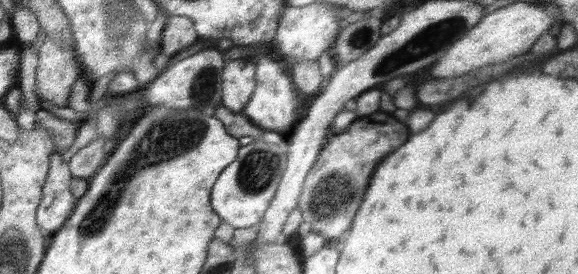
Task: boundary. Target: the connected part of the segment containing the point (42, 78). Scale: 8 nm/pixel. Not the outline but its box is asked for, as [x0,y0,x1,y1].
[35,37,79,108]

